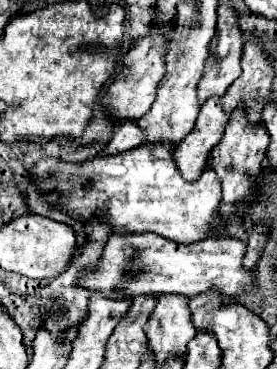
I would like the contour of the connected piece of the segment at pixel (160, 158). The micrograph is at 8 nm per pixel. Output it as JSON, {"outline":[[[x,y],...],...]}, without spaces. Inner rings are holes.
{"outline":[[[172,142],[140,144],[134,150],[116,156],[96,156],[82,164],[44,158],[34,164],[30,174],[44,194],[60,194],[58,206],[82,222],[90,218],[90,210],[102,210],[106,206],[106,218],[110,218],[114,228],[134,234],[154,232],[184,244],[220,236],[226,226],[220,214],[222,182],[214,166],[206,164],[194,182],[184,180],[172,156]]]}

